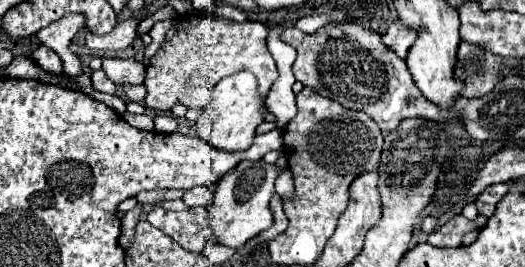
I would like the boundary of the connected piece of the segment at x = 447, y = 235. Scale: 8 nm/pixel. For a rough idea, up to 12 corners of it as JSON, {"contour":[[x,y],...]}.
{"contour":[[462,214],[450,218],[428,236],[438,248],[460,246],[478,224]]}

